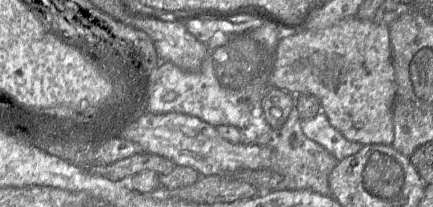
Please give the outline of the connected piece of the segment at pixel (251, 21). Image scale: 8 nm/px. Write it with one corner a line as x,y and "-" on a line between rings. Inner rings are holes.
252,17
242,21
193,19
184,23
184,25
195,39
206,44
218,31
223,33
242,33
248,29
256,29
262,26
263,23
264,21
257,17

